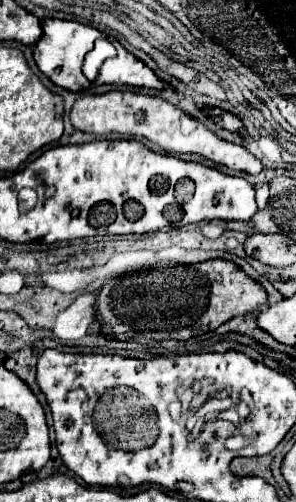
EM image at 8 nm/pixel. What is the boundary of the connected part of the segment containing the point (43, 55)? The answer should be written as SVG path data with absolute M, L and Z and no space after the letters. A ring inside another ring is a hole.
M46 18L46 20L42 20L42 36L34 44L36 66L40 68L42 74L46 74L60 88L66 88L72 92L86 90L88 84L92 84L92 82L88 82L88 78L82 74L82 62L84 62L84 56L92 50L96 38L100 38L100 32L92 26L80 24L76 20Z

